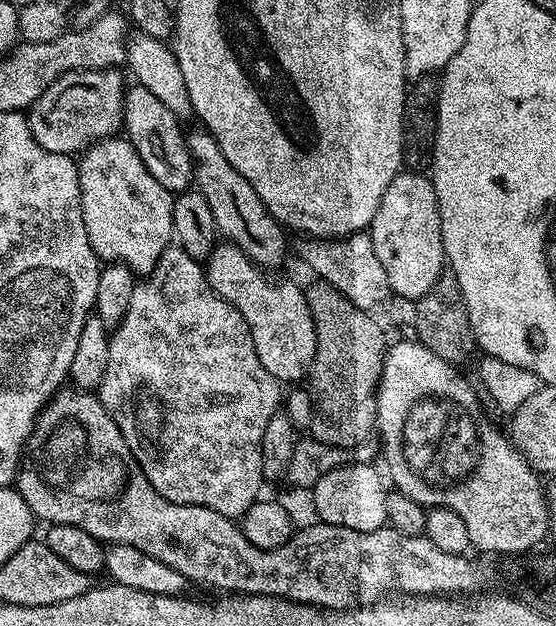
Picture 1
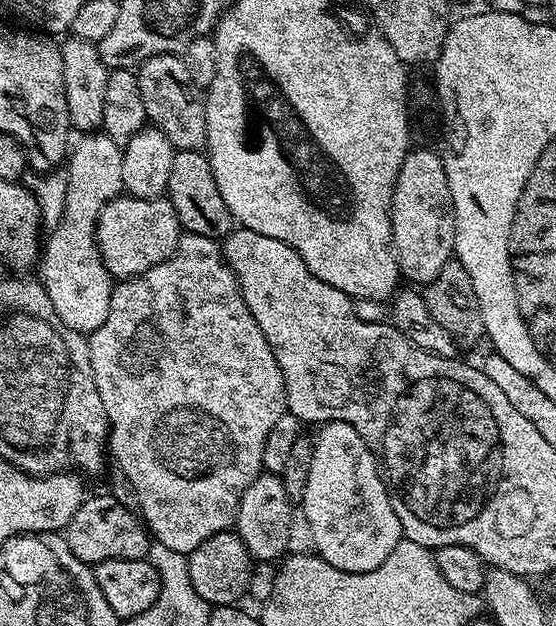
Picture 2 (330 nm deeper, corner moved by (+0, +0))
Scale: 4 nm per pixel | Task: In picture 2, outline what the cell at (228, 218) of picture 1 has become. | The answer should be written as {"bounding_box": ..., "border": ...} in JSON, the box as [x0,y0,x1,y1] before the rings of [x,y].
{"bounding_box":[136,54,208,151],"border":[[[176,54],[155,56],[139,65],[136,77],[142,90],[142,106],[146,106],[151,127],[157,128],[172,143],[175,151],[201,151],[208,143],[206,92],[198,82],[194,82],[187,59]]]}

